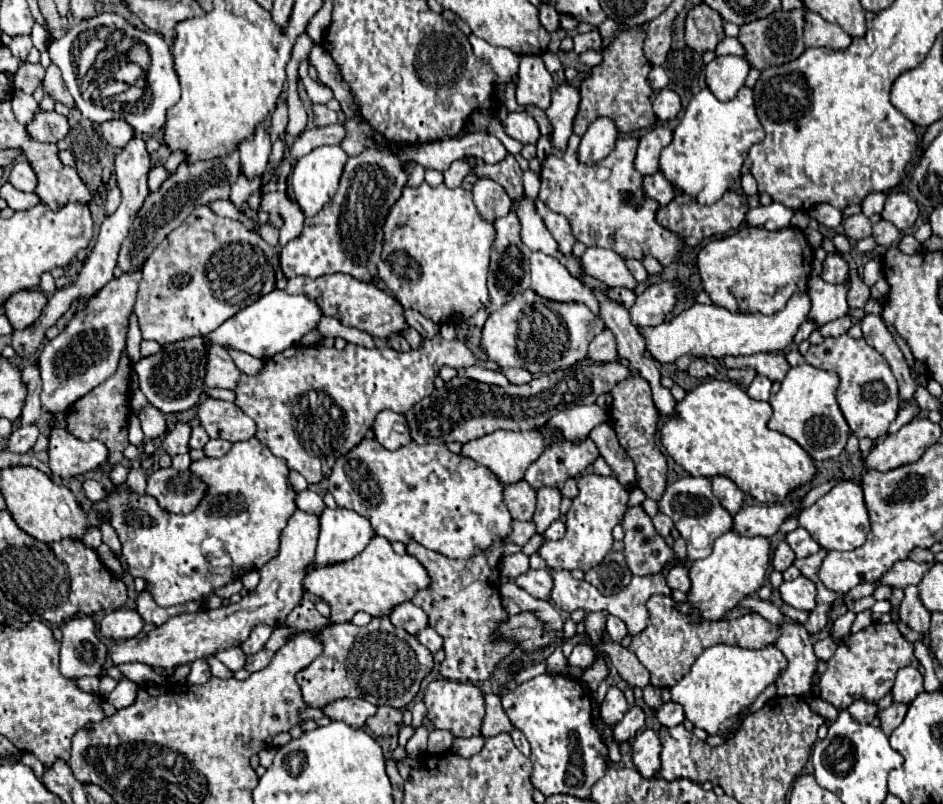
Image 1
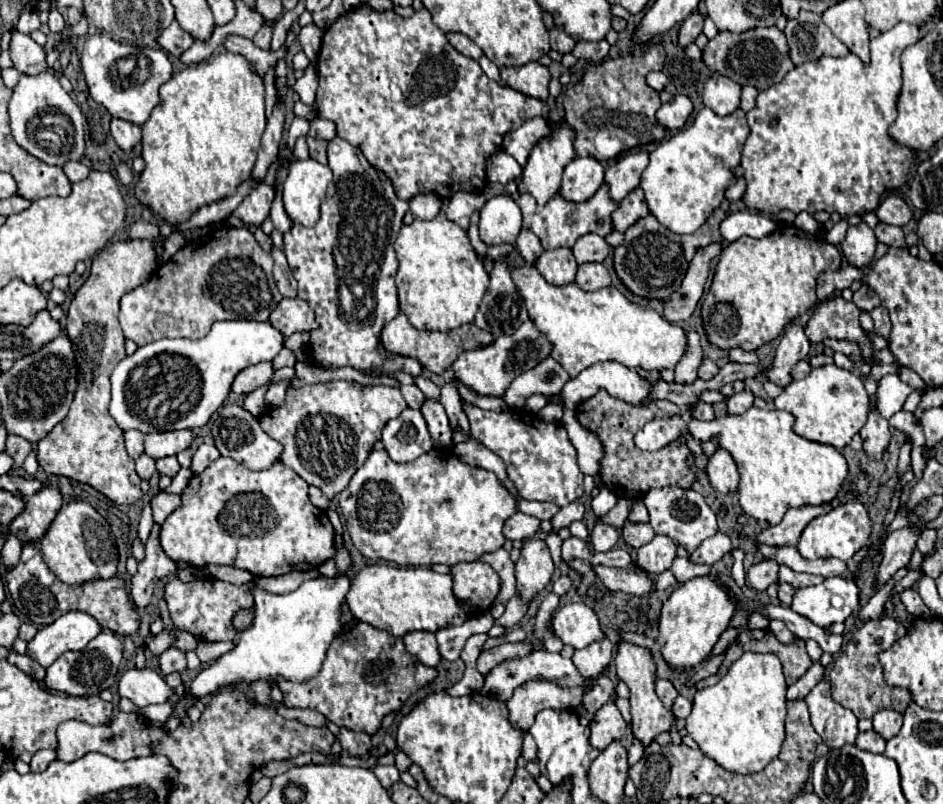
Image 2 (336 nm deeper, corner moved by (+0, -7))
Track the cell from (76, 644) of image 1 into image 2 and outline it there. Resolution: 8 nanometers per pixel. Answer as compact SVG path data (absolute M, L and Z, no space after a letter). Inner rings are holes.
M101 631L83 651L67 651L63 653L49 669L45 677L45 685L51 691L67 693L67 695L97 695L103 689L109 689L115 683L115 675L121 663L123 645L111 631Z

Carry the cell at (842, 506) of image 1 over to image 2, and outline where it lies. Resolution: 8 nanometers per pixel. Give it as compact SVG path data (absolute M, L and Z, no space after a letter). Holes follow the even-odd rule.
M847 501L839 507L831 509L829 513L815 517L803 531L797 549L805 559L817 559L817 557L837 557L837 559L851 559L863 545L867 545L869 537L873 533L873 523L869 517L867 507L861 501Z

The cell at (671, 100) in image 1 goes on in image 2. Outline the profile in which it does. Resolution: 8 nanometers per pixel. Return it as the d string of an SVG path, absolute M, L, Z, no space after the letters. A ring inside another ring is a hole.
M675 95L671 101L663 103L659 109L657 109L657 121L669 129L669 131L675 131L675 129L683 129L689 115L693 113L693 105L689 101L689 97L685 95Z

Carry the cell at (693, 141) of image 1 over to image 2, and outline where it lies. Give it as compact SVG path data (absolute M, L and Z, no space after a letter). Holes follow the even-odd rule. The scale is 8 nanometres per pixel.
M703 107L689 127L661 141L649 155L651 161L639 185L645 191L649 211L659 223L673 233L695 233L721 205L725 191L737 181L735 169L741 163L741 151L749 133L743 109L719 117L709 107Z

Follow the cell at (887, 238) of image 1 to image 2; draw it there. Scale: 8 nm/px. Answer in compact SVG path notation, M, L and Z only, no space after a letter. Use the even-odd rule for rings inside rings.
M879 223L875 227L875 237L877 237L879 243L895 245L895 247L905 247L905 235L903 235L903 229L901 227Z

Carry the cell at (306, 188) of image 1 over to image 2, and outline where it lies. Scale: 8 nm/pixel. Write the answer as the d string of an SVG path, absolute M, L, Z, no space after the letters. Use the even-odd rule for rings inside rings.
M307 159L293 161L283 183L285 211L293 223L313 227L319 219L319 205L325 199L325 189L333 173L327 165Z

